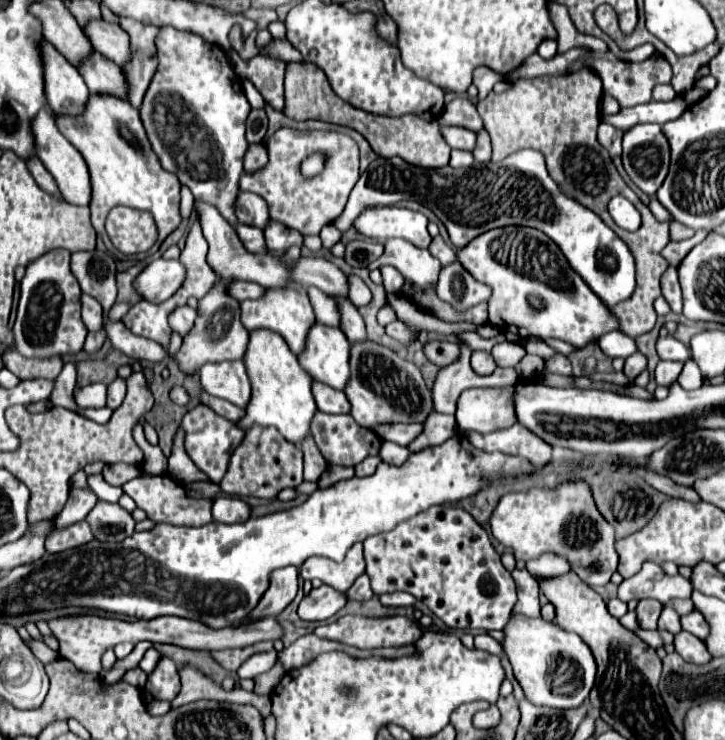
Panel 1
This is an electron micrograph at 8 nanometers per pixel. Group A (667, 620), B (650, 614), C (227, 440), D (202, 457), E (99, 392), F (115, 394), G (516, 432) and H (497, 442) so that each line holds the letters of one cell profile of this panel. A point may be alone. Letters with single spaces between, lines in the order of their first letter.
A
B
C D
E
F
G H

